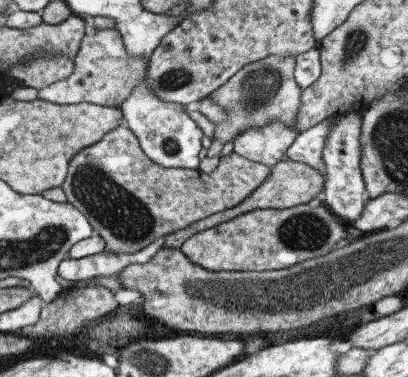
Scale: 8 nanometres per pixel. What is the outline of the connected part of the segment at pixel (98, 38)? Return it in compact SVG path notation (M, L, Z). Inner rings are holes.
M95 29L91 35L84 35L73 61L71 75L38 89L37 98L61 105L83 103L119 108L120 103L130 96L131 90L144 79L147 64L141 56L128 56L115 29Z

